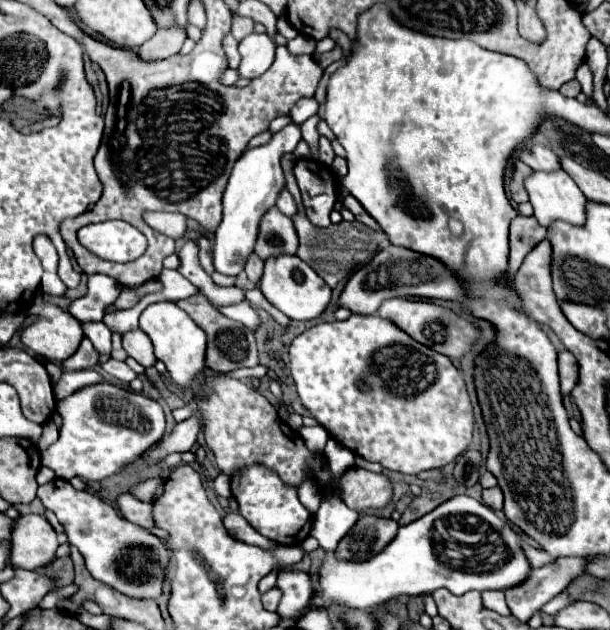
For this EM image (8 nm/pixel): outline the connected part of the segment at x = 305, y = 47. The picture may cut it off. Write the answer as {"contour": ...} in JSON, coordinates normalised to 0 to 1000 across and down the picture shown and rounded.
{"contour":[[[487,56],[484,62],[470,65],[470,78],[474,78],[474,84],[480,84],[480,87],[497,87],[497,84],[510,87],[513,78],[516,78],[516,68],[520,68],[520,65],[513,65],[510,59]]]}

